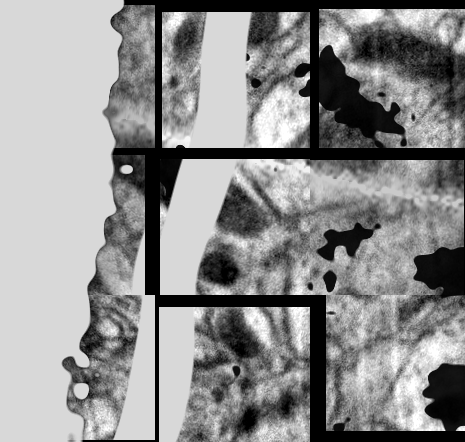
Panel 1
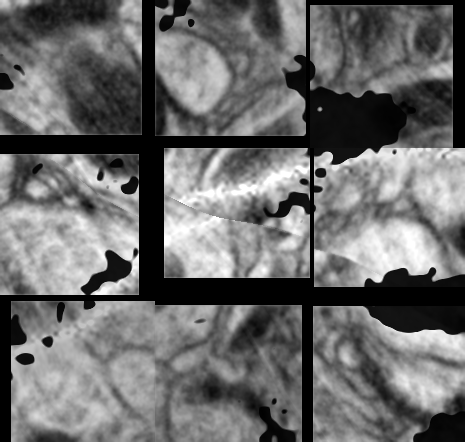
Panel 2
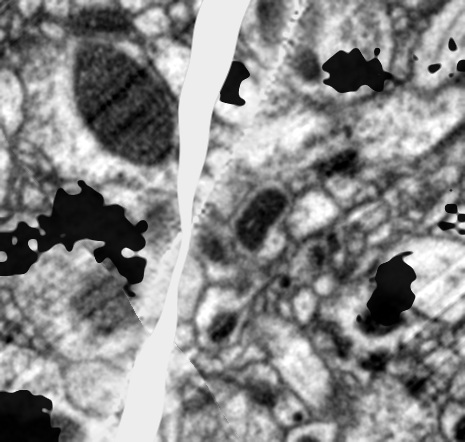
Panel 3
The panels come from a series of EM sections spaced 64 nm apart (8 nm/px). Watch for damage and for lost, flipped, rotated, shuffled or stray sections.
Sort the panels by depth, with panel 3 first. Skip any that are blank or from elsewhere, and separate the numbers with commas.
3, 2, 1

